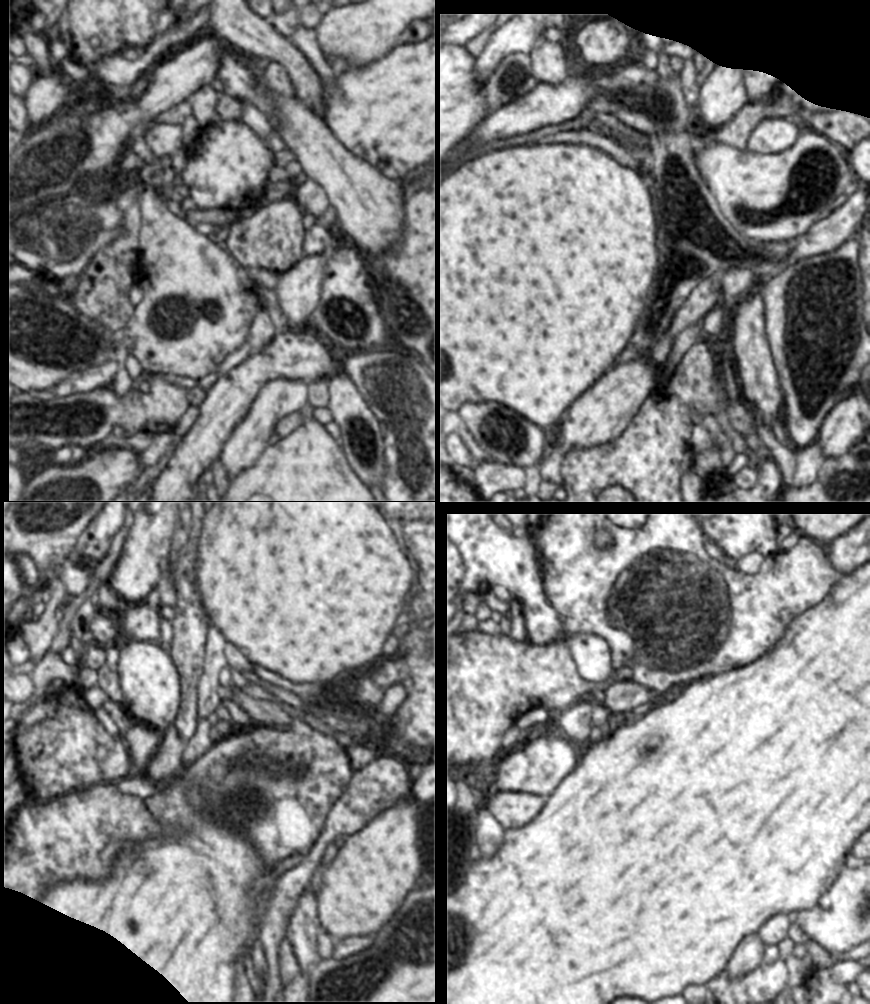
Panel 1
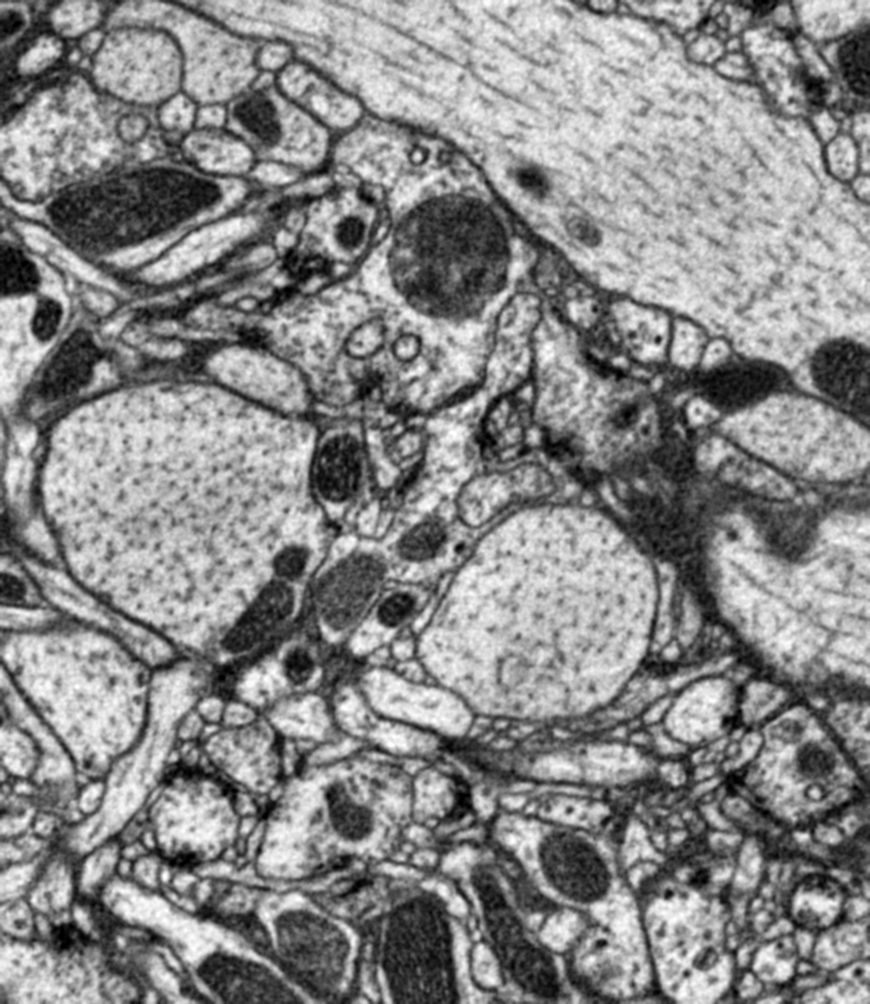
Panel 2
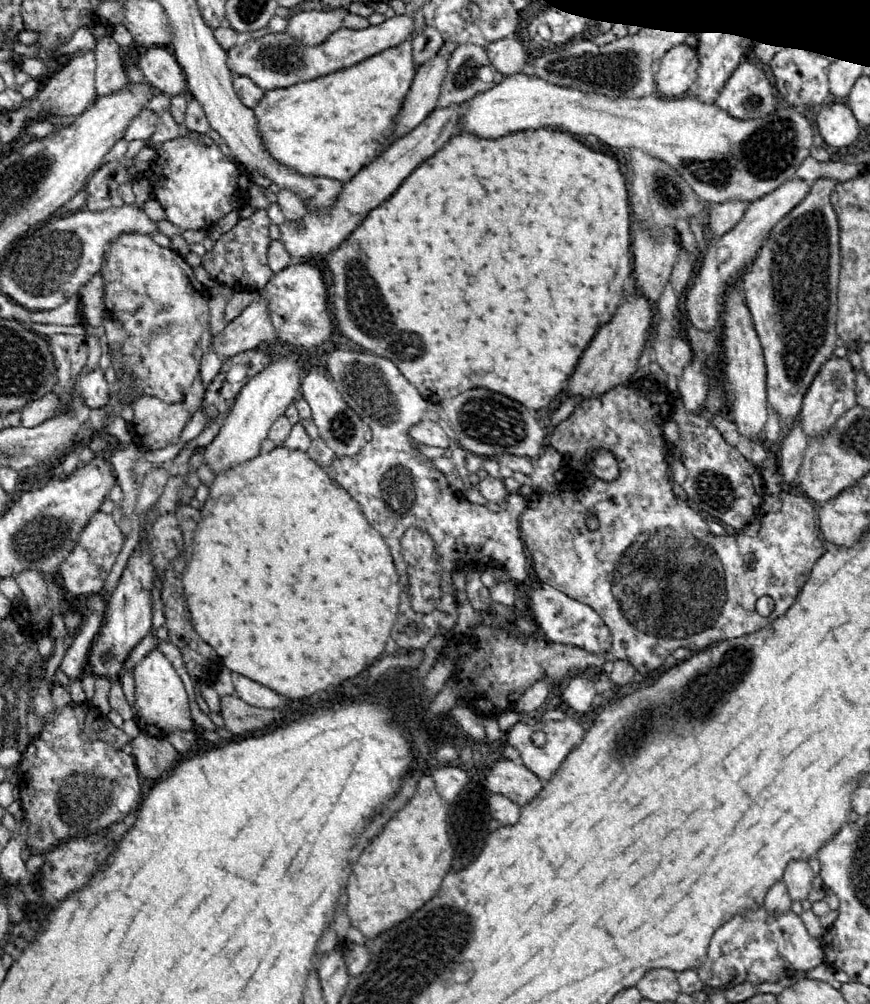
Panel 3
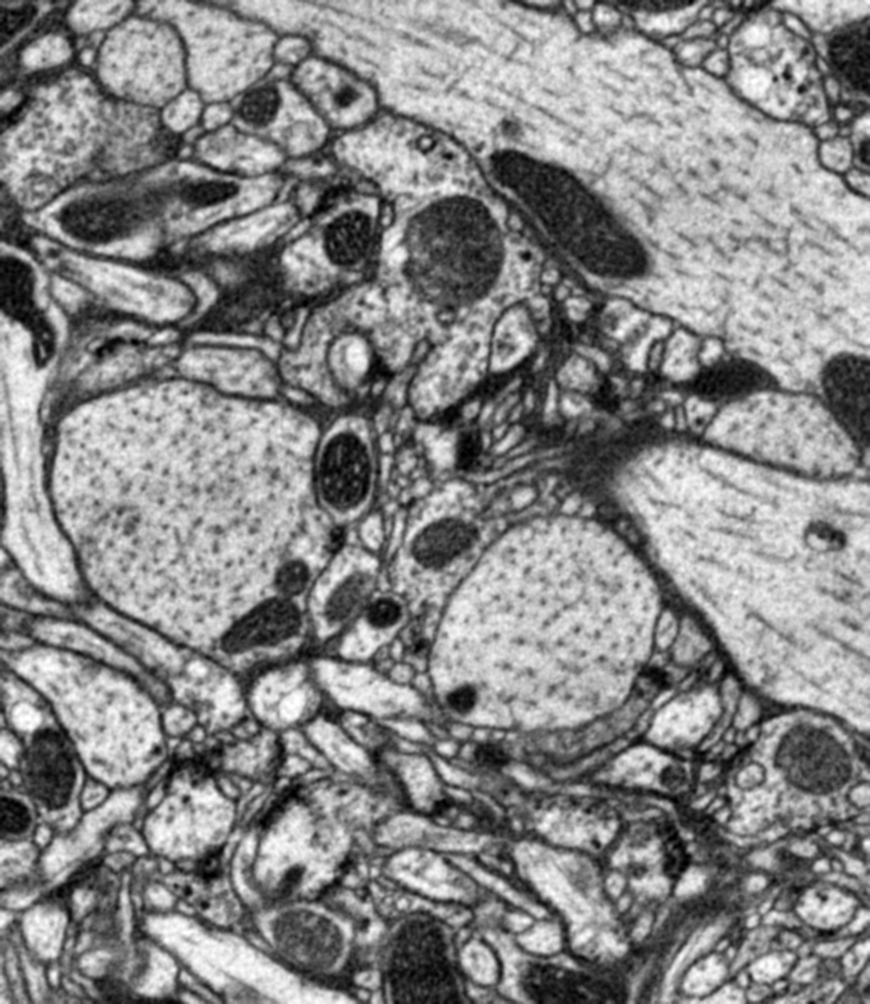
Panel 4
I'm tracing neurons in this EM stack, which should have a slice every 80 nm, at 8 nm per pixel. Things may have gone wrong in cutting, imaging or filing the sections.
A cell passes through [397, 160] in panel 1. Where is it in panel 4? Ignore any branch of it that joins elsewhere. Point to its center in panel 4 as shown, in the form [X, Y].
[118, 729]

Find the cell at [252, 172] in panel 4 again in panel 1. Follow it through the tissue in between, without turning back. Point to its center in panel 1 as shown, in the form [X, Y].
[844, 427]

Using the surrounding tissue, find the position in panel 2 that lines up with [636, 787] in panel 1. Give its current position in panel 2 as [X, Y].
[627, 230]

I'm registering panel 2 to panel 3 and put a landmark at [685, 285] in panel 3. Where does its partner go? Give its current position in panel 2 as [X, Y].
[158, 320]

